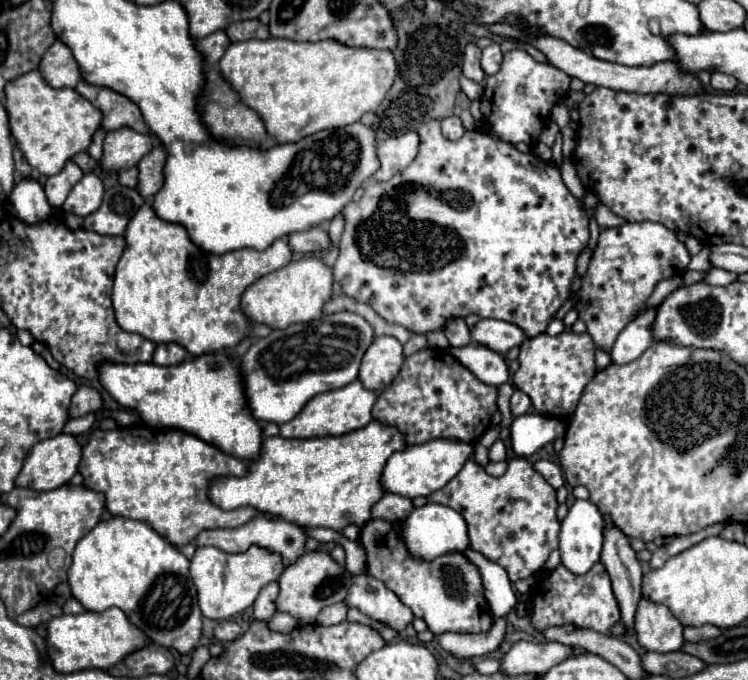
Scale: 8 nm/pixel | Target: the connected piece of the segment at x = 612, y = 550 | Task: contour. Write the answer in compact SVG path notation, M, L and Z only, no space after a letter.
M604 527L600 563L606 567L612 589L622 611L622 623L632 629L634 611L642 597L642 567L626 533L618 527Z

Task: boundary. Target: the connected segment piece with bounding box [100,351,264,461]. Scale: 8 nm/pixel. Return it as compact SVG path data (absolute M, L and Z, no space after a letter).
M226 351L202 353L172 367L102 363L100 381L122 407L136 411L150 427L180 429L242 461L256 461L260 457L264 433L260 423L250 417L250 409L246 409L242 381L238 381L238 359L232 359Z

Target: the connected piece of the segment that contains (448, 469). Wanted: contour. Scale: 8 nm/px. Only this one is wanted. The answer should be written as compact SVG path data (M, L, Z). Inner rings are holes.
M434 439L422 445L408 445L404 451L398 455L392 455L386 463L386 469L382 473L382 487L388 493L398 493L404 497L430 497L434 491L442 489L448 481L452 481L462 465L472 457L474 445L464 443L464 441L454 441L454 439Z

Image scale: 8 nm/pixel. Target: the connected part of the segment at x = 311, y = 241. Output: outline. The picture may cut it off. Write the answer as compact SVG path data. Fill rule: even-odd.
M312 227L308 231L292 233L288 237L290 237L292 249L298 251L298 253L324 253L332 245L330 235L322 227Z

